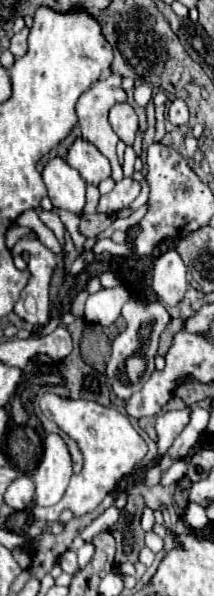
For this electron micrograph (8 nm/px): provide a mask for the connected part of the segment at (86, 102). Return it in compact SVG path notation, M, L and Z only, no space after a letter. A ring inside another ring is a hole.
M109 73L103 81L99 79L91 89L87 89L87 91L79 97L79 101L77 101L77 115L79 115L79 127L81 127L81 131L83 131L83 139L95 143L95 145L99 147L99 151L111 161L111 167L113 167L113 175L111 175L111 177L113 177L115 181L121 181L121 179L123 179L123 171L121 171L121 165L119 165L117 155L115 155L115 145L117 145L119 137L117 137L117 133L113 131L113 127L109 125L107 115L109 115L109 109L111 109L115 103L125 103L125 101L127 101L127 93L123 91L121 81L123 81L121 75Z

